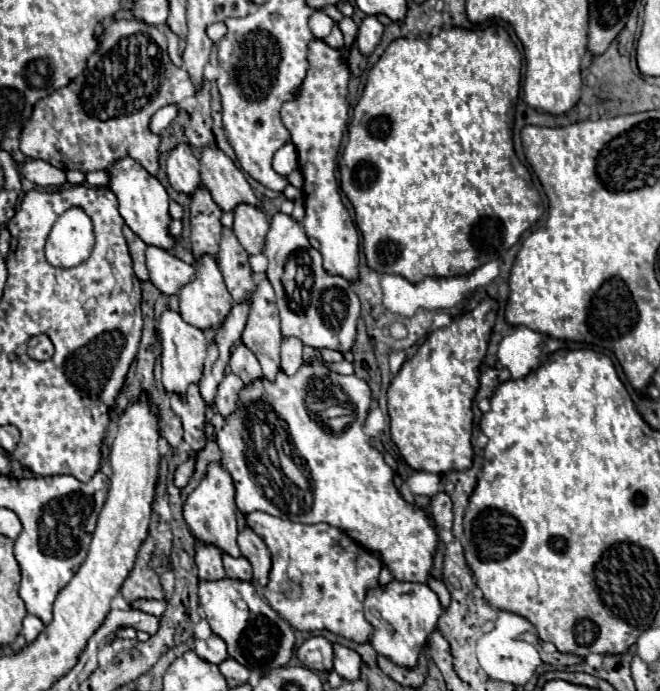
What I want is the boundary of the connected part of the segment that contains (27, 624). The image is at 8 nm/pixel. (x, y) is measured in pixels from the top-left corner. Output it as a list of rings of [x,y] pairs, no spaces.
[[[26,615],[26,617],[24,617],[22,635],[26,637],[26,643],[34,641],[42,629],[44,629],[44,623],[42,623],[42,621],[38,621],[38,617],[34,617],[34,615]]]

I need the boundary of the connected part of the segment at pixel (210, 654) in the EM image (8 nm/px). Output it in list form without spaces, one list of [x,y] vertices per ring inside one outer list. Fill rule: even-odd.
[[[214,633],[206,641],[196,641],[194,651],[198,653],[198,657],[202,657],[202,659],[214,663],[214,665],[218,665],[218,663],[228,659],[226,643],[218,635],[214,635]]]

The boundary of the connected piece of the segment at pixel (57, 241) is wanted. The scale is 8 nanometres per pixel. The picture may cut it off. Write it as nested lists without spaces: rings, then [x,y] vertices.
[[[82,207],[66,209],[46,239],[46,259],[54,267],[74,267],[90,257],[94,249],[92,221]]]

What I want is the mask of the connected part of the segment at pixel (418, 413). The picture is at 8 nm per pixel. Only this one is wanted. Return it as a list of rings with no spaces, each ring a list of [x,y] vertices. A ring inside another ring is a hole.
[[[484,299],[480,305],[456,317],[446,329],[436,329],[428,335],[426,343],[416,349],[416,355],[408,359],[396,373],[388,387],[388,413],[390,413],[390,437],[400,449],[404,461],[426,473],[446,473],[446,471],[466,471],[472,467],[472,401],[478,391],[478,373],[482,359],[486,355],[490,331],[494,327],[498,303],[494,299]]]

